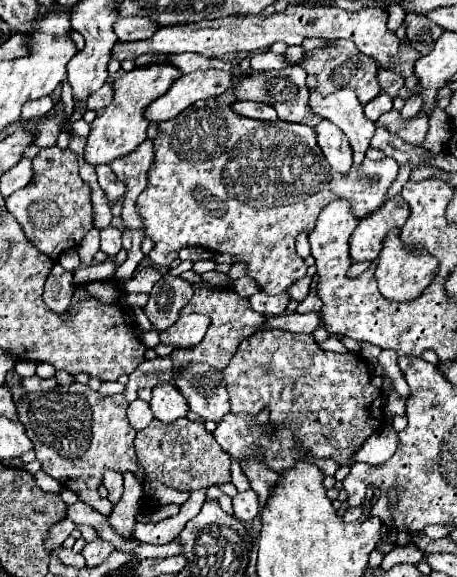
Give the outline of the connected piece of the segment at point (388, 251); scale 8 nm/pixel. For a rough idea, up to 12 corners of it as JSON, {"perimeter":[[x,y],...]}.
{"perimeter":[[396,228],[386,234],[376,268],[384,298],[418,298],[438,260],[408,250]]}

